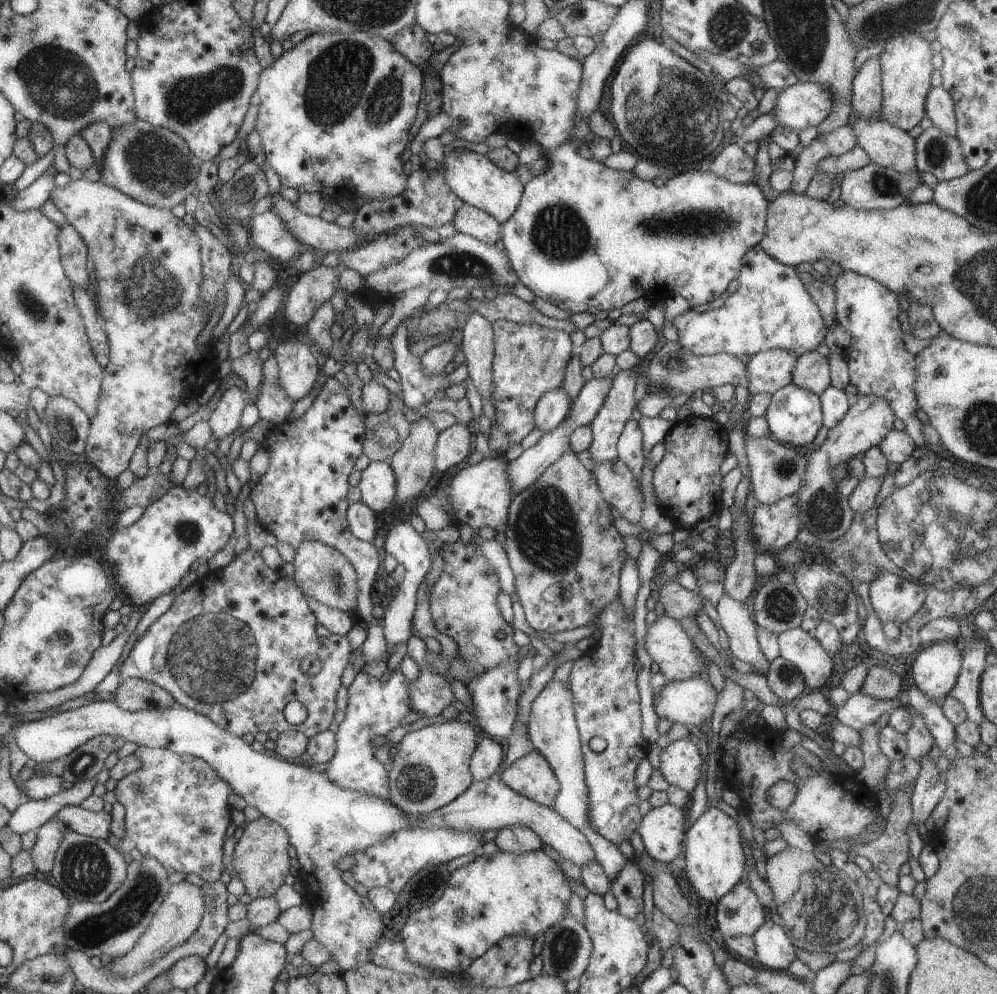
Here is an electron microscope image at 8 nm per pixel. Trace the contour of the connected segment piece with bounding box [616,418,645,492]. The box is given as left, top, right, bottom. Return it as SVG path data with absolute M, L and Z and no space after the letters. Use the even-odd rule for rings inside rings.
M629 419L623 427L623 432L619 436L616 444L617 456L631 470L637 488L641 491L641 468L643 468L643 442L641 430L637 420Z

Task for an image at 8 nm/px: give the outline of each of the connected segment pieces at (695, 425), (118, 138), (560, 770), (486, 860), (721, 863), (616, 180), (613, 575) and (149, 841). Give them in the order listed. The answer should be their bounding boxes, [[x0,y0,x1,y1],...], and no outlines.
[[652,414,727,529],[97,118,200,210],[526,678,628,882],[400,849,571,976],[682,806,745,902],[501,135,768,315],[504,449,628,634],[112,745,231,883]]

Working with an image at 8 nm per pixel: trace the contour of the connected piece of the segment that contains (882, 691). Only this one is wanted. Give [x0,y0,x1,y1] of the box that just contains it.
[859,665,902,700]

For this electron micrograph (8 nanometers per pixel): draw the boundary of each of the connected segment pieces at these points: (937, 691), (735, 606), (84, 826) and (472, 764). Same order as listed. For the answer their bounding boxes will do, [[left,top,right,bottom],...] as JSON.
[[911,642,961,700],[716,592,770,675],[56,805,112,841],[469,738,503,781]]

